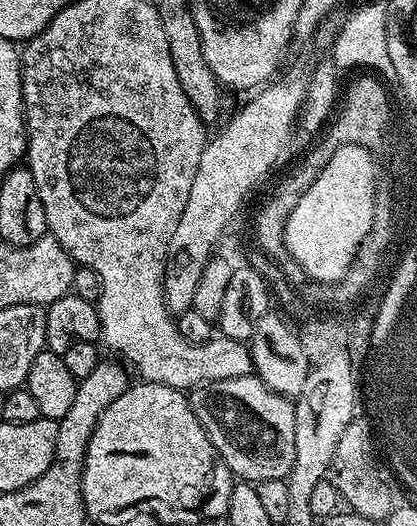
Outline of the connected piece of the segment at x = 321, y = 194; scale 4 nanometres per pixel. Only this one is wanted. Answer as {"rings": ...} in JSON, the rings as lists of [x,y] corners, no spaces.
{"rings":[[[360,145],[337,148],[289,215],[284,231],[286,249],[290,260],[298,263],[310,280],[339,277],[347,269],[347,261],[351,261],[353,247],[359,240],[359,229],[365,229],[367,161],[375,156],[372,150]]]}

